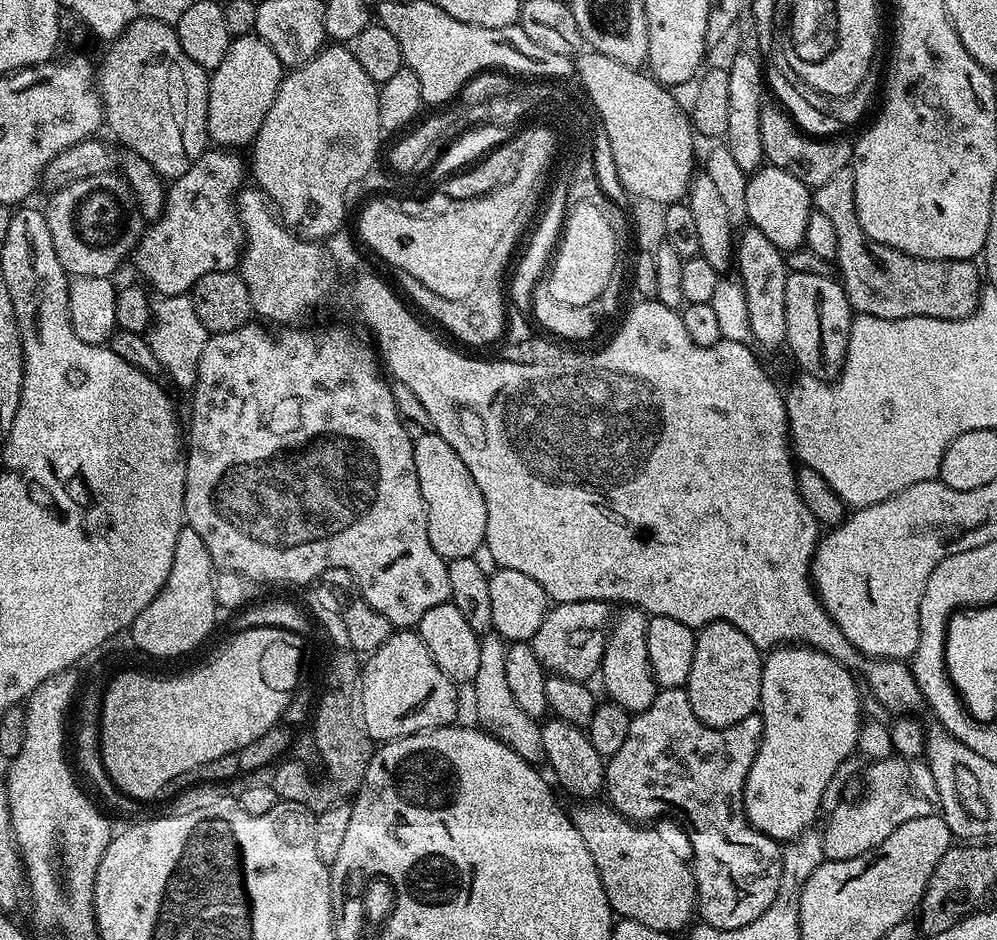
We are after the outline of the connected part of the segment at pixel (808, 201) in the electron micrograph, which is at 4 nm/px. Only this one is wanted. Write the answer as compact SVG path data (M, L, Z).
M761 166L748 176L746 186L747 223L756 227L781 252L787 254L801 247L806 238L806 222L814 211L812 192L786 170L771 166Z

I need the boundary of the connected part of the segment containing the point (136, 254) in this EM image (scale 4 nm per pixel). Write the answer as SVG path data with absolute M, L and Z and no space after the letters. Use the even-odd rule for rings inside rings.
M219 146L209 147L194 161L194 163L192 163L190 170L186 170L186 174L175 177L175 179L167 185L166 195L164 197L164 212L157 220L153 220L147 225L148 229L146 229L145 232L141 231L139 233L136 246L130 253L130 264L133 264L133 266L140 271L140 276L145 281L142 279L140 280L143 281L152 292L154 290L156 294L160 296L182 296L191 293L192 287L196 285L198 278L202 278L202 274L210 274L211 272L231 272L239 265L240 254L244 251L244 225L240 222L237 196L242 185L245 183L244 174L246 178L246 160L245 157L243 160L240 156L243 155L236 150L225 150Z

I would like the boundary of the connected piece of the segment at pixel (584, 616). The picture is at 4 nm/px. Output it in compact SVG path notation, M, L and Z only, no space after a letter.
M602 600L566 602L549 607L546 618L542 618L542 626L538 626L530 641L545 673L585 682L599 673L610 631L608 608L609 605Z

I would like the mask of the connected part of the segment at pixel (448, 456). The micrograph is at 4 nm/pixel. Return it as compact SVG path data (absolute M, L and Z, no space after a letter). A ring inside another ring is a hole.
M428 430L415 437L414 466L418 470L418 482L422 490L422 498L428 503L428 533L430 546L438 550L442 559L466 558L474 551L472 544L472 524L479 525L482 520L482 501L480 491L470 478L470 470L466 470L466 462L454 454L454 446Z

